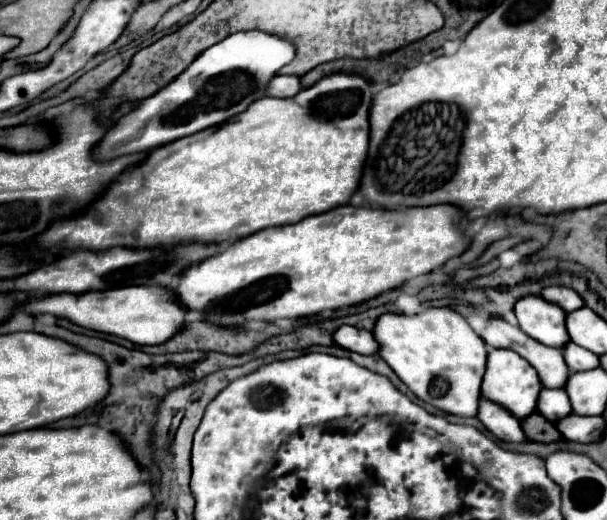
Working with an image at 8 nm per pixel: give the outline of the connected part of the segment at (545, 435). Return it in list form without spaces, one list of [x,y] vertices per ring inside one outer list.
[[[533,412],[525,420],[521,420],[521,430],[529,440],[535,440],[535,442],[553,442],[561,438],[553,422],[545,420],[539,412]]]

